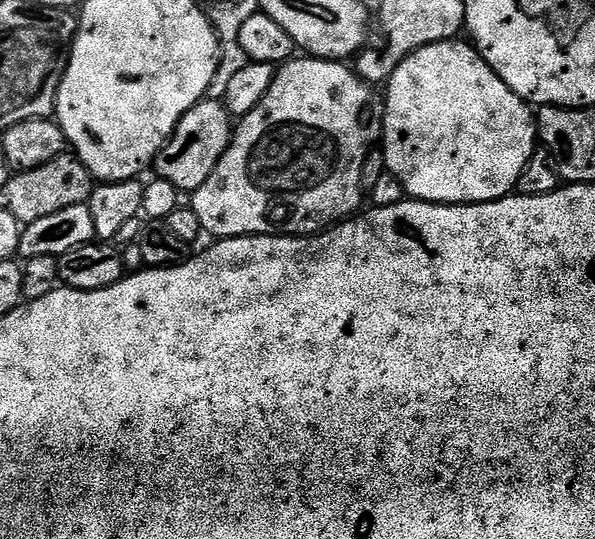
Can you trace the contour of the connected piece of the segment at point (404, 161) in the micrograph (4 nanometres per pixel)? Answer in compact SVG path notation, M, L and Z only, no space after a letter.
M459 39L444 40L441 44L427 44L414 54L410 54L387 80L388 97L385 95L382 100L384 105L383 167L391 172L394 178L398 178L398 182L411 199L422 200L425 204L485 204L502 199L515 189L522 170L526 170L526 162L538 147L538 124L528 101L523 100L518 94L514 94L514 90L510 90L510 86L506 86L506 82L502 82L502 78L498 78L496 71L481 58L471 43L460 43Z

